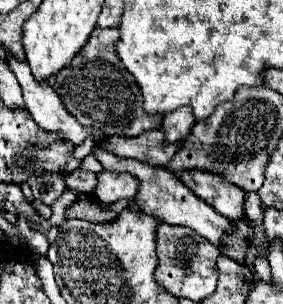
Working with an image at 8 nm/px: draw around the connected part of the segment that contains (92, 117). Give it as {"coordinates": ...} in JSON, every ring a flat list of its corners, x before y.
{"coordinates":[[94,28,86,46,74,56,74,62,56,74,56,92,62,98,64,108,88,128,96,128,106,136,138,136,144,130,160,128,162,116,146,114,142,108,142,96,136,80,126,72,124,88,124,64,116,56,114,42,118,40,118,28]]}

